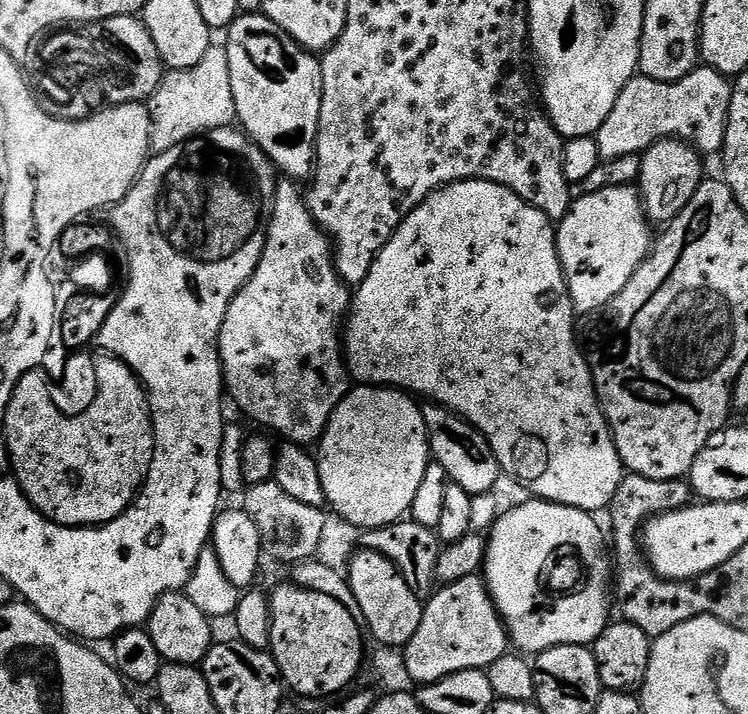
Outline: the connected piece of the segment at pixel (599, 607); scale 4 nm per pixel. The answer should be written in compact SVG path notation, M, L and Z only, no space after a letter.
M528 498L525 504L520 504L517 508L510 509L509 512L506 512L506 510L501 511L495 524L492 525L487 533L488 549L484 555L482 579L488 588L489 596L492 597L492 603L496 605L496 610L508 630L511 643L521 653L539 654L550 650L554 646L566 646L567 644L591 646L598 638L598 634L602 634L602 630L610 623L610 616L608 616L608 600L610 604L610 544L606 539L605 529L603 532L600 529L599 522L596 520L599 519L591 512L583 512L577 508L562 506L561 504L551 504L549 500Z

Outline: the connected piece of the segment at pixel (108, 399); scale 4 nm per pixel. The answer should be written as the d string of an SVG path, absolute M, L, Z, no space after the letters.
M82 356L80 359L73 360L68 386L59 387L56 383L51 383L45 376L32 372L26 373L19 380L16 399L11 401L10 411L6 417L5 432L11 440L11 452L14 457L13 475L28 500L44 517L56 524L68 527L100 527L120 516L132 504L135 496L143 487L145 477L148 476L147 466L152 452L151 428L149 428L149 417L147 416L147 397L148 393L145 392L141 381L132 373L131 369L122 366L115 360L106 360L100 356Z

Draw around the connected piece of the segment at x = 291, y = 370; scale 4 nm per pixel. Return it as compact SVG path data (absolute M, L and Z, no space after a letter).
M280 182L276 185L276 195L270 201L272 207L272 225L269 223L264 237L262 258L254 270L254 274L242 286L242 290L230 302L230 310L226 310L226 318L222 322L220 331L220 366L224 377L227 395L252 420L273 428L284 435L285 441L301 446L312 446L324 435L328 427L328 420L332 411L350 391L350 373L346 367L345 357L342 355L342 321L347 317L350 307L350 288L340 279L334 263L334 252L323 228L316 223L312 211L308 209L305 197L299 192L297 185L292 182Z

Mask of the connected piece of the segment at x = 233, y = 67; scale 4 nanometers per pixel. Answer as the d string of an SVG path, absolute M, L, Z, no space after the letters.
M241 14L237 16L236 21L226 29L226 36L228 36L226 47L228 61L230 62L230 90L234 90L234 106L236 107L236 118L239 127L253 144L258 145L265 152L269 160L283 175L284 172L288 175L285 177L289 181L307 181L316 166L316 135L318 134L318 118L322 114L322 66L320 60L307 48L303 48L294 38L290 38L290 34L286 34L286 30L279 28L269 16L263 14Z

